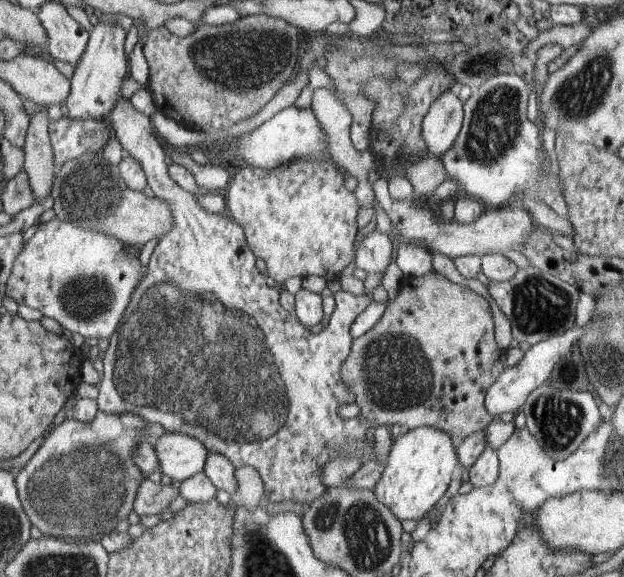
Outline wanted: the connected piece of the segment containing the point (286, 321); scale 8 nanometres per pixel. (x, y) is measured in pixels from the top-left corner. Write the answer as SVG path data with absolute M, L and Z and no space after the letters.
M123 97L119 99L108 112L111 126L115 130L116 139L121 143L122 149L126 155L133 157L139 164L147 177L149 188L155 193L157 199L164 200L170 211L172 212L172 229L162 236L157 243L147 264L147 271L143 280L136 286L133 291L132 299L129 301L128 308L124 312L123 318L117 330L110 336L110 345L105 351L105 358L102 360L104 364L103 381L99 388L99 397L96 400L98 410L100 412L113 412L114 415L137 414L141 418L151 420L158 423L169 433L178 433L197 438L203 441L205 448L213 453L221 454L227 458L232 464L240 468L253 467L264 486L264 501L283 502L284 500L294 500L295 502L303 502L305 507L315 502L326 492L326 485L321 478L321 467L325 463L329 463L339 457L339 447L344 442L354 441L362 442L370 430L371 425L363 417L354 417L351 419L341 418L339 416L339 407L353 403L353 392L349 390L348 383L342 381L341 367L348 360L354 339L351 337L351 324L355 322L355 318L373 303L373 300L366 294L355 295L344 290L334 294L336 302L335 310L331 315L329 325L319 333L311 333L305 326L299 323L294 313L290 313L288 309L283 310L279 306L279 292L275 290L275 286L271 288L263 274L257 270L255 266L255 254L251 252L250 246L245 242L244 228L237 224L235 220L227 220L222 214L212 214L201 208L198 196L191 192L187 192L179 183L176 183L169 172L169 166L165 162L164 146L160 139L156 136L155 128L152 125L152 119L143 113L138 113L133 107L130 99Z

